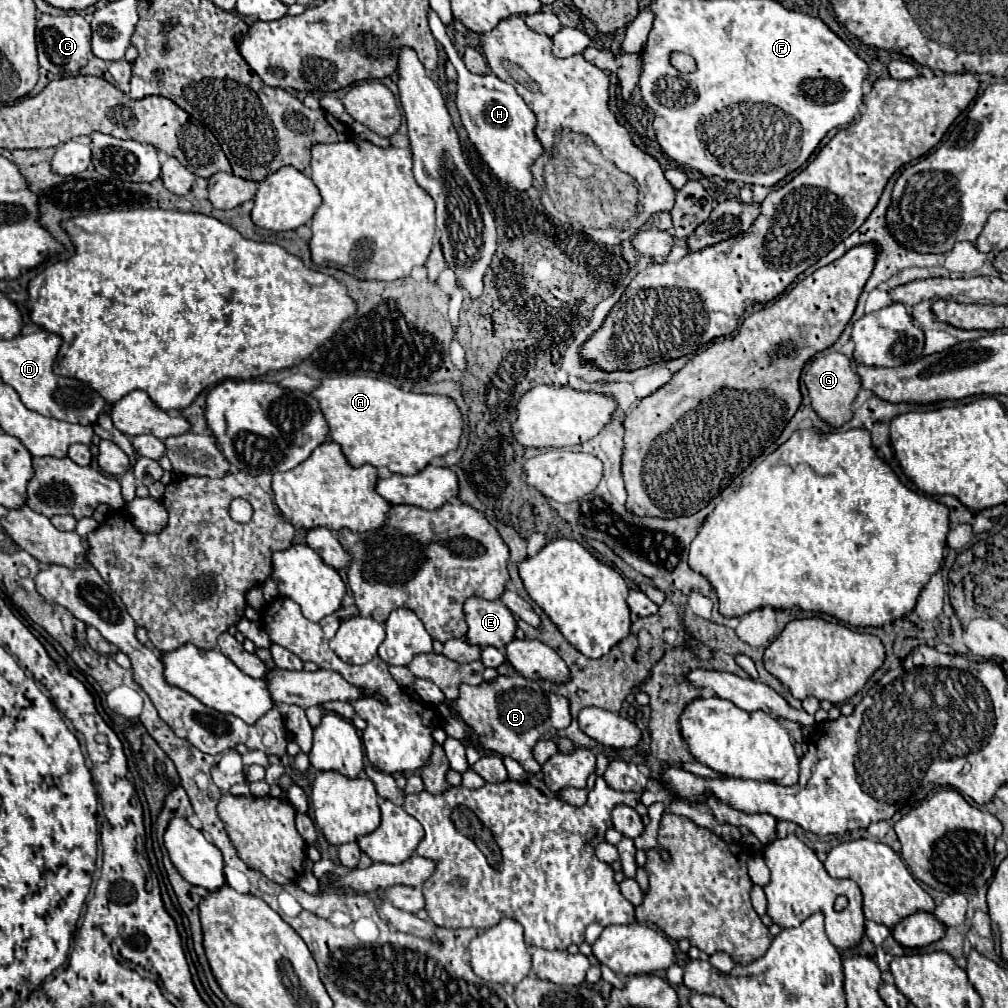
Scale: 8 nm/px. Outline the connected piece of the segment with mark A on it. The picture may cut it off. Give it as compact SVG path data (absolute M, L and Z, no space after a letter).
M338 376L338 378L324 378L320 386L312 392L314 398L320 400L320 408L330 424L330 436L338 442L352 466L372 464L376 468L386 466L390 472L396 474L418 474L424 470L432 458L444 456L460 446L464 418L460 408L456 406L454 398L440 396L440 394L416 394L404 392L402 388L368 376Z

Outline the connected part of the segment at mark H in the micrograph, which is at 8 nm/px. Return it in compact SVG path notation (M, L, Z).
M428 10L428 22L434 38L443 46L447 57L456 72L458 72L458 92L456 92L456 104L462 118L462 124L468 132L470 142L476 146L484 162L490 166L490 170L510 186L518 190L526 190L532 186L534 178L530 174L530 164L542 154L542 146L534 134L536 128L536 116L526 106L526 102L516 94L514 86L508 82L502 82L494 74L472 74L464 66L462 58L458 56L450 36L446 34L446 26L440 22L434 10Z

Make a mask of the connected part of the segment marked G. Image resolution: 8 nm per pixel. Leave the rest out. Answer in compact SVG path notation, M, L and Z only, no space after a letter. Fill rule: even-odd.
M830 352L824 354L820 358L816 358L812 362L812 366L808 368L806 376L804 376L804 384L810 392L812 398L812 408L818 412L818 416L826 422L830 422L832 426L842 426L846 422L852 420L852 402L858 396L860 390L860 376L854 372L852 368L852 360L846 358L840 352Z

